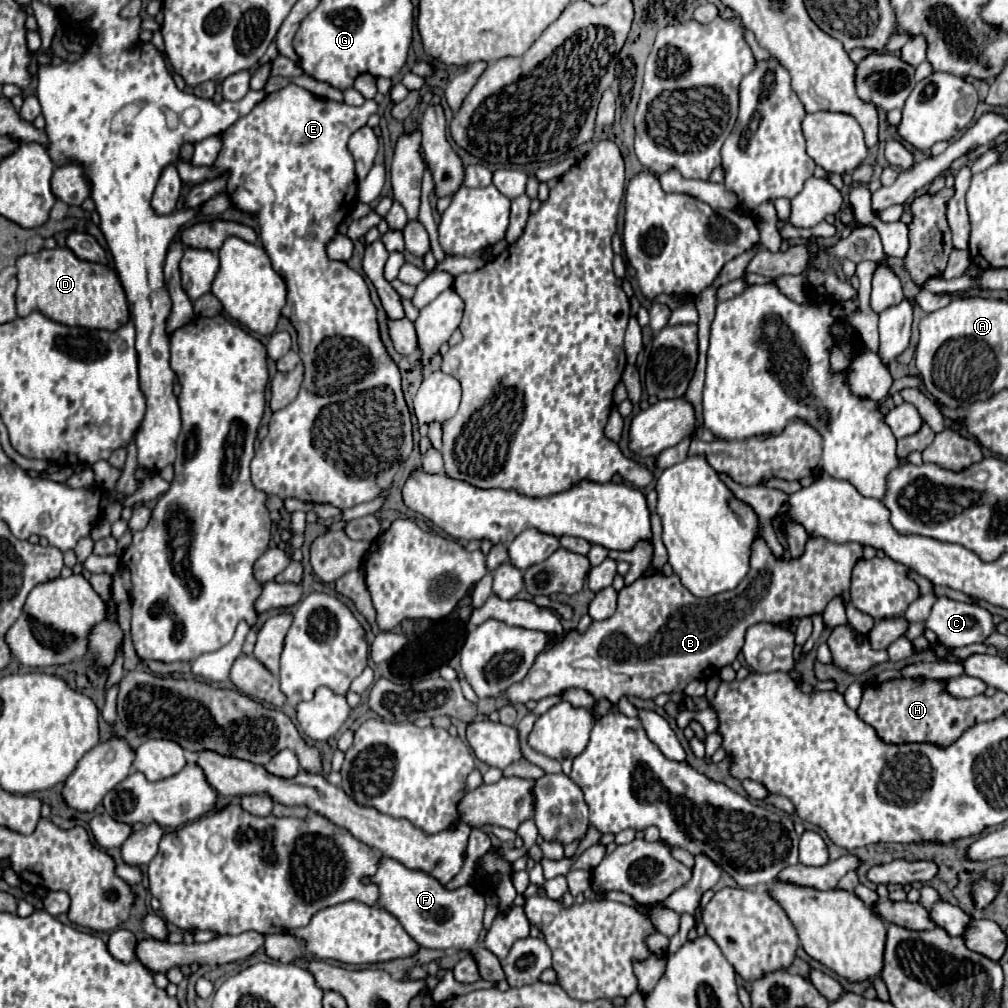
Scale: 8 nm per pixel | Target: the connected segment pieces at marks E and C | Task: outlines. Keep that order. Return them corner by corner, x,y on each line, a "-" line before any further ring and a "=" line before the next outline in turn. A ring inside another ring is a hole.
289,84
269,94
255,110
227,128
223,150
211,168
195,166
189,160
179,160
175,164
181,180
191,186
205,178
213,178
223,170
231,172
227,184
231,202
239,210
257,216
263,248
273,262
273,270
281,274
287,284
283,316
291,318
297,328
305,380
297,398
287,408
273,412
269,434
261,440
251,462
251,480
269,496
277,494
281,498
293,496
303,502
327,502
341,510
369,502
381,490
389,488
395,474
401,472
405,456
409,456
413,448
409,410
401,392
401,374
379,338
377,312
371,304
369,288
363,276
345,262
329,262
325,254
325,244
337,232
339,222
357,204
355,162
347,150
347,140
357,128
365,126
373,112
377,112
375,100
365,100
363,106
355,108
333,100
321,100
305,88
=
939,596
925,620
925,626
931,628
943,644
961,648
983,642
991,634
991,618
991,612
977,604

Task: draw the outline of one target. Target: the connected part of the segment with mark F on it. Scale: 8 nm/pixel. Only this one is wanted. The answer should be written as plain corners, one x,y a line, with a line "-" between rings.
383,858
379,862
377,874
371,876
373,882
379,886
379,906
389,910
407,930
407,934
425,948
439,948
439,950
465,950
469,952
479,968
483,980
505,980
505,972
501,960
487,948
479,944
479,934
483,930
483,912
485,912
485,898
473,886
461,886
457,890
443,888
433,876
419,870
403,868
397,860

